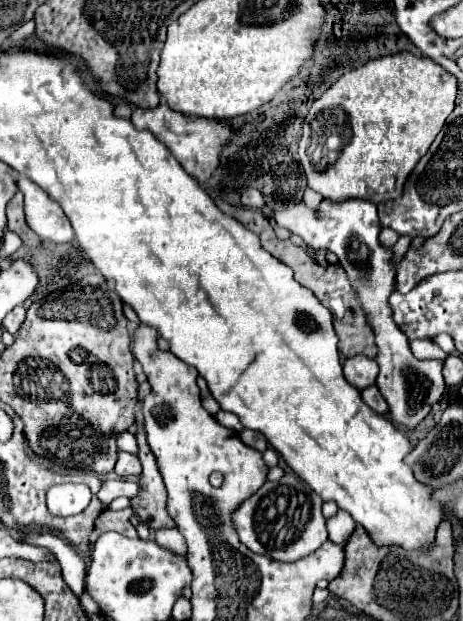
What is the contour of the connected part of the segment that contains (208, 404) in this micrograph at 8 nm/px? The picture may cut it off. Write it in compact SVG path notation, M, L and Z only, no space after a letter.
M198 377L198 387L200 387L200 397L202 397L202 405L204 409L210 413L210 415L216 415L220 411L220 407L216 405L216 399L210 395L208 387L206 387L206 381L202 377Z

